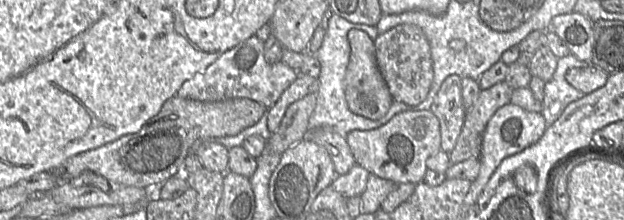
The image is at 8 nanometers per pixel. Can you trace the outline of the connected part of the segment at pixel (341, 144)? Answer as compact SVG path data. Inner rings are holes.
M328 125L308 129L304 139L325 149L333 162L336 175L345 175L356 164L346 138Z

